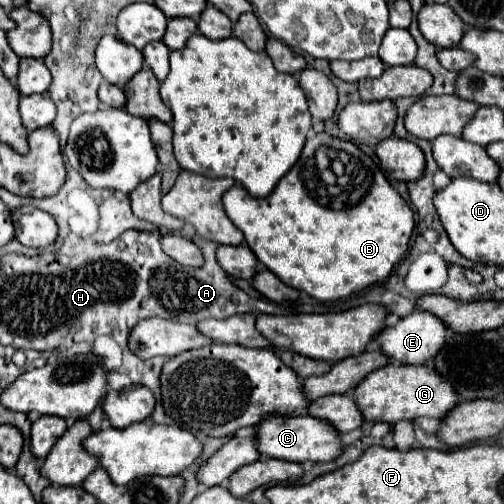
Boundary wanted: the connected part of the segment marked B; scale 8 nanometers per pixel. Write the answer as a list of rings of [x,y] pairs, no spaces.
[[[317,133],[313,139],[307,139],[303,151],[301,151],[301,157],[297,159],[297,163],[293,165],[293,169],[277,183],[277,187],[273,189],[271,195],[263,197],[263,199],[257,199],[257,197],[251,197],[241,185],[233,185],[225,195],[223,195],[223,205],[225,205],[225,211],[227,211],[227,217],[233,221],[235,227],[239,227],[245,235],[245,241],[249,243],[251,251],[257,255],[257,259],[269,269],[273,271],[285,285],[289,287],[295,287],[299,291],[305,291],[309,293],[311,297],[319,299],[319,301],[337,301],[337,299],[345,299],[353,293],[359,293],[363,291],[365,287],[373,285],[373,283],[379,283],[379,281],[385,281],[395,263],[399,263],[403,259],[403,255],[407,253],[407,247],[409,247],[409,239],[411,239],[411,233],[413,233],[413,227],[415,227],[415,213],[411,211],[411,207],[405,203],[405,199],[395,191],[395,187],[385,179],[383,171],[379,169],[379,165],[373,163],[371,157],[367,157],[361,149],[357,149],[355,143],[347,141],[347,139],[337,139],[329,133]]]

